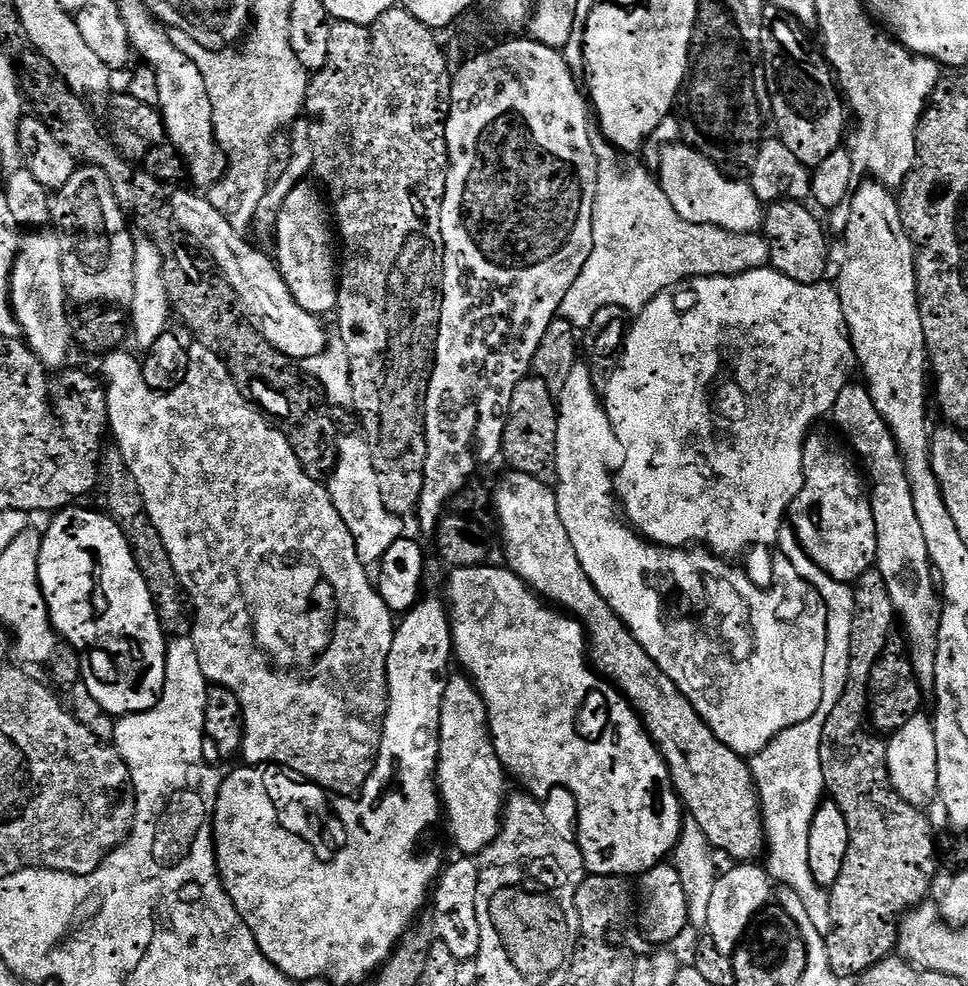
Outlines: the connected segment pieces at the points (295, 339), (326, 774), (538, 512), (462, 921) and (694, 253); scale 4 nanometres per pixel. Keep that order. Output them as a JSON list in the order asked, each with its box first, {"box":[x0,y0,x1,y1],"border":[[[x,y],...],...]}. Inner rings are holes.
[{"box":[223,238,328,362],"border":[[[240,238],[235,241],[235,252],[238,264],[223,275],[229,286],[235,290],[245,315],[259,326],[263,337],[283,356],[289,356],[294,362],[305,362],[314,355],[322,354],[328,342],[326,328],[320,325],[319,315],[302,310],[292,296],[284,296],[284,280],[277,271],[273,259],[260,250],[256,250]]]},{"box":[103,343,394,798],"border":[[[193,343],[188,348],[188,369],[182,383],[177,388],[170,389],[169,392],[158,393],[150,386],[146,386],[141,361],[137,357],[135,360],[130,353],[124,351],[117,350],[107,353],[103,357],[105,380],[103,383],[106,385],[110,436],[111,439],[112,436],[116,439],[116,444],[120,447],[118,455],[124,467],[128,469],[128,475],[131,476],[133,484],[140,492],[141,499],[144,500],[144,513],[148,515],[154,530],[159,534],[162,546],[172,563],[176,579],[179,580],[181,589],[190,601],[190,628],[192,624],[190,641],[196,652],[201,674],[209,685],[229,688],[242,706],[242,718],[244,719],[243,763],[248,766],[279,764],[299,779],[310,784],[317,784],[329,794],[335,794],[340,798],[355,797],[372,772],[372,767],[376,765],[376,755],[382,742],[384,719],[388,713],[388,655],[390,654],[394,631],[392,609],[384,605],[384,599],[380,597],[373,581],[372,584],[368,581],[369,569],[361,564],[354,546],[354,538],[350,534],[346,522],[342,522],[342,514],[338,514],[338,510],[328,494],[327,487],[304,473],[304,467],[298,462],[290,442],[277,428],[272,427],[271,423],[265,420],[240,393],[238,386],[233,382],[232,376],[228,372],[228,365],[225,361],[200,344]],[[263,552],[316,552],[314,560],[319,567],[321,577],[332,587],[332,594],[336,601],[336,623],[332,630],[332,641],[328,643],[328,649],[321,654],[319,660],[303,674],[296,670],[277,670],[270,663],[268,657],[260,651],[256,642],[254,616],[250,611],[249,597],[248,600],[244,597],[244,584],[240,581],[240,571],[247,564],[254,563]]]},{"box":[494,470,765,862],"border":[[[511,470],[505,471],[505,476],[497,482],[496,488],[494,487],[494,512],[498,517],[498,524],[500,520],[500,536],[504,539],[504,556],[506,559],[507,567],[511,568],[513,574],[518,579],[523,580],[537,596],[543,598],[545,601],[551,602],[553,605],[559,606],[567,615],[577,619],[584,625],[584,631],[587,636],[586,640],[586,655],[590,661],[591,667],[603,679],[607,680],[613,688],[617,688],[621,694],[628,699],[633,710],[636,711],[637,716],[640,717],[640,723],[648,732],[648,736],[655,742],[656,749],[660,752],[660,757],[664,759],[664,765],[668,767],[668,773],[672,779],[672,785],[676,787],[676,795],[680,797],[680,803],[686,809],[687,815],[694,818],[694,822],[698,822],[698,826],[702,826],[702,834],[706,834],[706,838],[712,844],[713,849],[717,853],[725,852],[726,855],[732,859],[732,862],[752,862],[757,859],[756,855],[761,855],[762,849],[765,847],[764,843],[764,824],[760,819],[760,795],[756,793],[756,783],[752,781],[752,769],[749,761],[745,757],[739,756],[734,750],[730,750],[730,746],[726,746],[722,742],[718,742],[718,738],[704,724],[699,714],[694,710],[694,706],[690,706],[690,702],[678,690],[678,686],[674,686],[674,682],[670,682],[670,678],[666,678],[666,674],[656,663],[650,658],[650,654],[646,654],[646,650],[642,650],[640,643],[632,637],[631,630],[620,621],[618,614],[611,608],[607,602],[602,599],[598,594],[598,590],[594,590],[594,586],[590,582],[590,578],[586,578],[586,574],[582,570],[582,562],[578,562],[578,554],[574,554],[574,546],[570,546],[570,538],[566,534],[566,526],[562,526],[562,518],[558,514],[558,502],[556,501],[556,493],[551,487],[547,488],[547,483],[544,480],[539,480],[533,476],[527,476],[521,472],[513,472]]]},{"box":[430,858,482,962],"border":[[[457,858],[452,865],[445,867],[441,871],[435,885],[434,891],[430,896],[430,908],[432,904],[432,924],[434,936],[441,944],[445,944],[450,949],[450,954],[454,954],[454,958],[461,962],[475,961],[478,954],[478,914],[476,901],[476,890],[482,879],[482,874],[477,868],[477,861],[472,858]]]},{"box":[559,147,769,332],"border":[[[611,147],[599,149],[598,171],[592,198],[592,233],[594,242],[586,266],[566,292],[559,310],[559,317],[570,322],[582,332],[598,310],[608,307],[621,308],[635,316],[659,293],[671,291],[680,282],[698,277],[737,276],[769,263],[768,241],[760,234],[739,236],[714,226],[691,224],[681,218],[679,212],[670,206],[666,194],[660,188],[660,181],[644,168],[628,168],[623,172],[616,161],[617,153]]]}]

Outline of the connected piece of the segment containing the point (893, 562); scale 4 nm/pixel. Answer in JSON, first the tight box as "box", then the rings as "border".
{"box":[830,382,942,689],"border":[[[849,382],[844,387],[842,394],[838,394],[838,400],[834,402],[830,420],[836,423],[837,430],[852,443],[851,451],[856,451],[864,463],[863,471],[870,485],[874,530],[878,538],[874,568],[882,574],[882,582],[886,582],[886,590],[890,594],[890,602],[899,623],[904,623],[902,631],[908,641],[908,652],[912,656],[916,680],[921,689],[931,689],[938,650],[942,597],[934,579],[932,559],[926,550],[922,525],[918,523],[918,514],[914,514],[914,498],[904,462],[900,459],[900,449],[896,447],[896,440],[892,437],[888,424],[882,414],[878,414],[863,383]]]}

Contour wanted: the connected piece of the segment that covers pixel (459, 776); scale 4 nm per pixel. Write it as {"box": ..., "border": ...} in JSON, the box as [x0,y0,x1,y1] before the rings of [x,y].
{"box":[436,675,506,856],"border":[[[453,675],[448,680],[446,690],[442,694],[440,753],[436,756],[436,783],[453,844],[461,851],[459,852],[461,855],[476,856],[498,837],[506,796],[503,784],[506,773],[500,767],[500,759],[492,745],[492,736],[488,733],[488,711],[484,705],[484,699],[481,698],[480,691],[467,675],[459,675],[456,677]]]}

